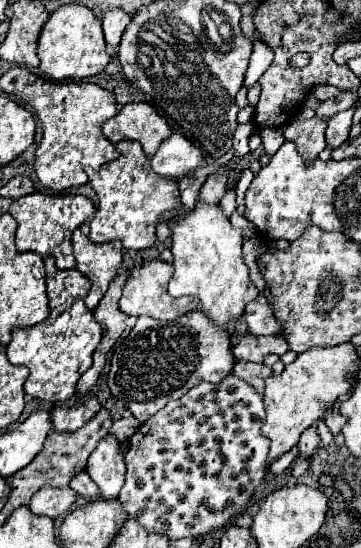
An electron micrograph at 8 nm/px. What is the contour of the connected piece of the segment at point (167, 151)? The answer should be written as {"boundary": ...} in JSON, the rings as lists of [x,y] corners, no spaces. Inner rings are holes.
{"boundary":[[[175,132],[159,146],[157,154],[151,160],[151,166],[155,174],[179,180],[187,172],[193,172],[201,162],[203,162],[201,148],[197,148],[183,134]]]}

